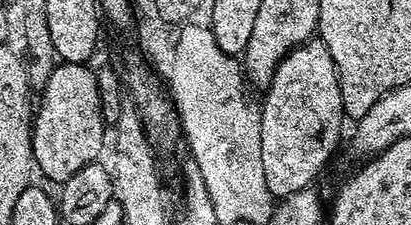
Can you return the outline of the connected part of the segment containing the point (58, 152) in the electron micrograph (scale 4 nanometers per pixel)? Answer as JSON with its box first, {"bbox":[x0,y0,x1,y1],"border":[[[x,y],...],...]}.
{"bbox":[33,62,107,184],"border":[[[61,62],[51,72],[45,89],[40,91],[41,103],[36,103],[35,117],[33,118],[33,161],[36,169],[41,170],[54,184],[71,180],[79,168],[98,161],[102,157],[101,149],[105,146],[107,127],[101,118],[99,104],[99,88],[97,87],[96,73],[88,65],[80,62]]]}

